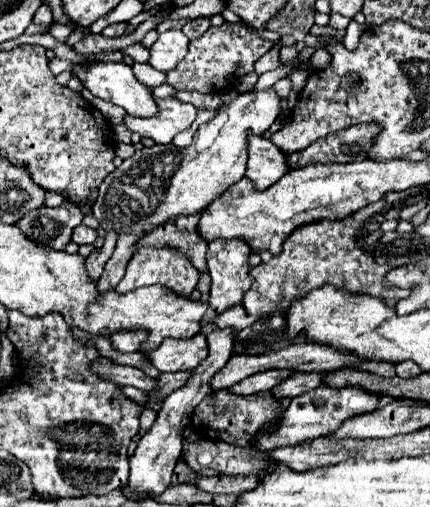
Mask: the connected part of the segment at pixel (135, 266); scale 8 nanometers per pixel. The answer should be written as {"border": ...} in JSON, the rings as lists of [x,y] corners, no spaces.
{"border":[[[143,248],[143,252],[135,252],[133,258],[127,264],[127,272],[123,276],[123,280],[119,282],[119,286],[115,288],[117,292],[129,292],[141,286],[155,286],[161,284],[165,288],[169,288],[171,292],[189,298],[191,292],[197,288],[199,282],[199,272],[195,272],[195,268],[191,268],[191,264],[187,264],[187,260],[183,260],[183,256],[179,256],[177,252],[167,252],[167,248]]]}

